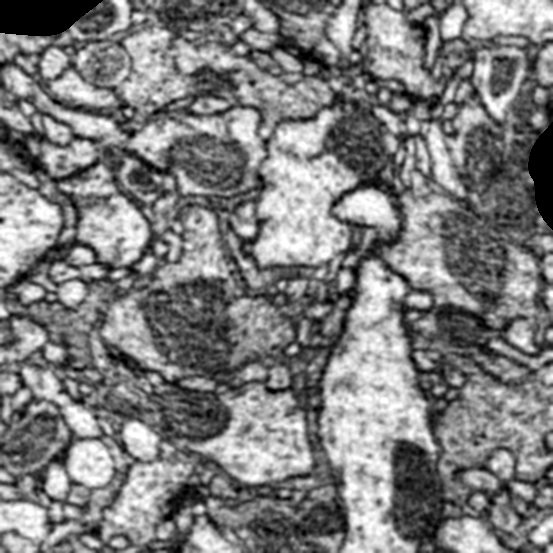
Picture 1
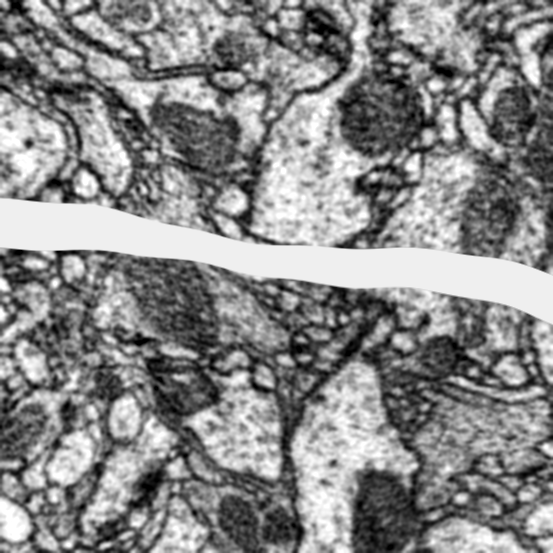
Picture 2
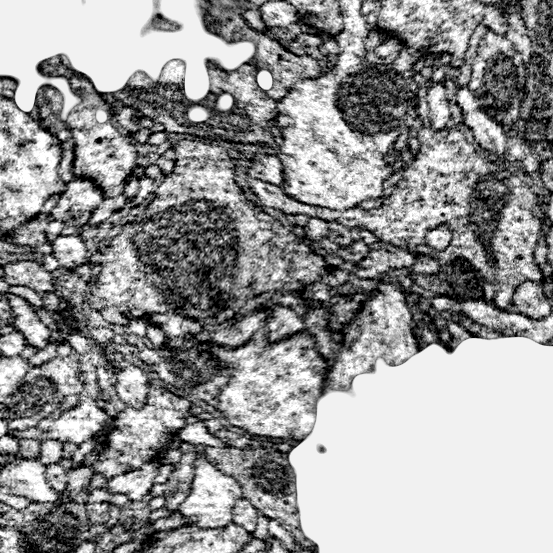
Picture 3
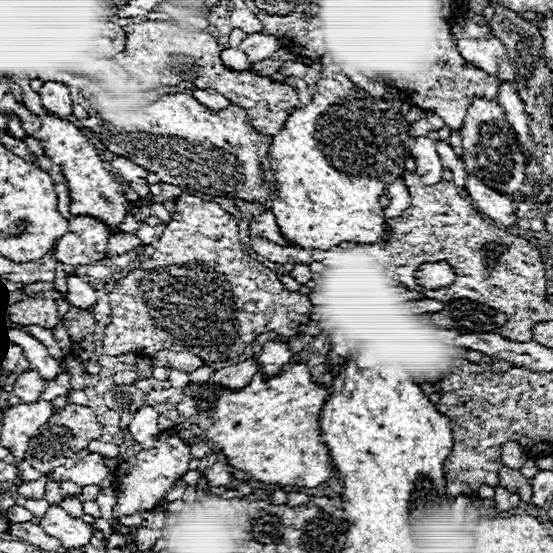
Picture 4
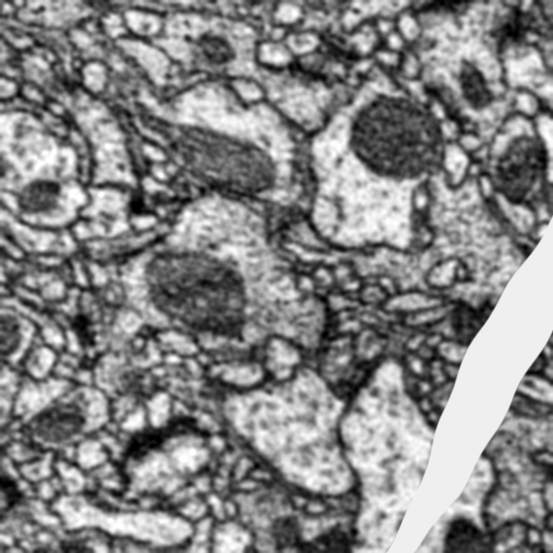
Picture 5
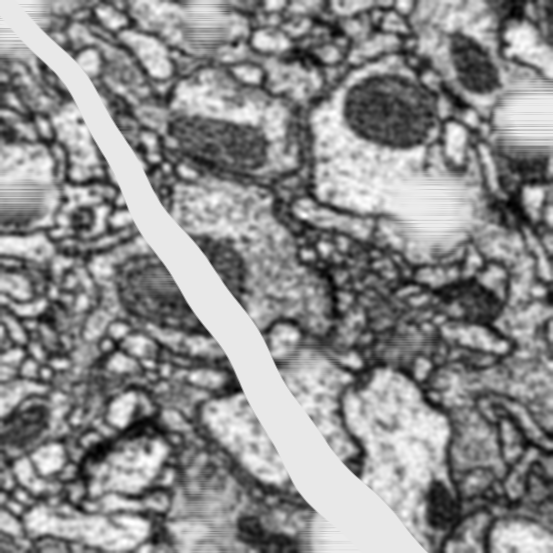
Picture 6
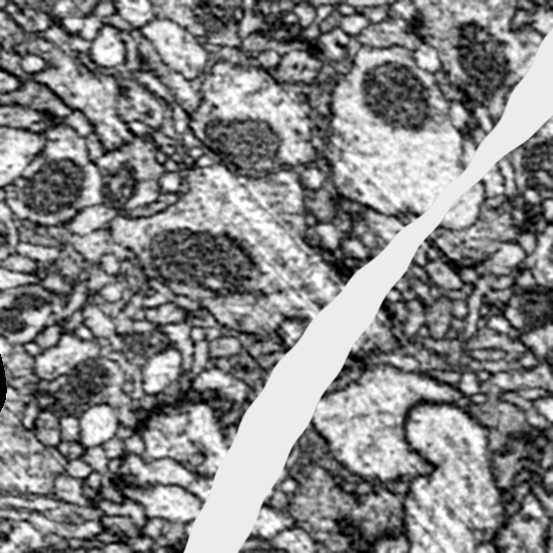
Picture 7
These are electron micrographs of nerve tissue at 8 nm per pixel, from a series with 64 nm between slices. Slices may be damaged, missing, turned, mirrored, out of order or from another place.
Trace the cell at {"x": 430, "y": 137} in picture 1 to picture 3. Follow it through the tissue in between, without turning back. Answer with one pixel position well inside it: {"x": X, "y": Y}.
{"x": 492, "y": 137}

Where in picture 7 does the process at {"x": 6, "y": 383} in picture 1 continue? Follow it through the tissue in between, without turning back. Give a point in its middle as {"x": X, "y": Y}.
{"x": 50, "y": 337}

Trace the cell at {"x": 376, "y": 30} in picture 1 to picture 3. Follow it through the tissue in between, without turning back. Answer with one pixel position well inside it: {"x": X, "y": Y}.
{"x": 422, "y": 0}

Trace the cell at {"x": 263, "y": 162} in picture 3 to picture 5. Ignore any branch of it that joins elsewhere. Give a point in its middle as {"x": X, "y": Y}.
{"x": 300, "y": 232}

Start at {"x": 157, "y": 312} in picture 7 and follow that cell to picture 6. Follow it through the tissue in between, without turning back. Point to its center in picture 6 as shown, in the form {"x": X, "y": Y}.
{"x": 138, "y": 344}

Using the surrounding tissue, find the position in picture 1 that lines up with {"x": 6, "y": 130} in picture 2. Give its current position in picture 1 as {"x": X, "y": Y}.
{"x": 5, "y": 214}

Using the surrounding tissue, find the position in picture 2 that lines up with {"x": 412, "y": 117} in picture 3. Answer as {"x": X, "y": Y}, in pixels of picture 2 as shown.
{"x": 418, "y": 137}

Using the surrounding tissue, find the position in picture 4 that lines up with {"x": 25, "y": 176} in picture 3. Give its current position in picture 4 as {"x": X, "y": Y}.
{"x": 24, "y": 216}

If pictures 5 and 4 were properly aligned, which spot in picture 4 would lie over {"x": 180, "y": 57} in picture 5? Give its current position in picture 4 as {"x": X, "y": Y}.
{"x": 143, "y": 71}

